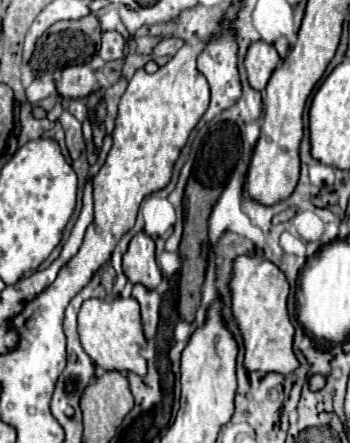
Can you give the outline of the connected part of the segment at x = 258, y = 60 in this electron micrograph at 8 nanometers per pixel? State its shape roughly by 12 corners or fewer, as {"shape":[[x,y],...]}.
{"shape":[[255,42],[245,56],[251,88],[265,90],[279,54],[271,44]]}

